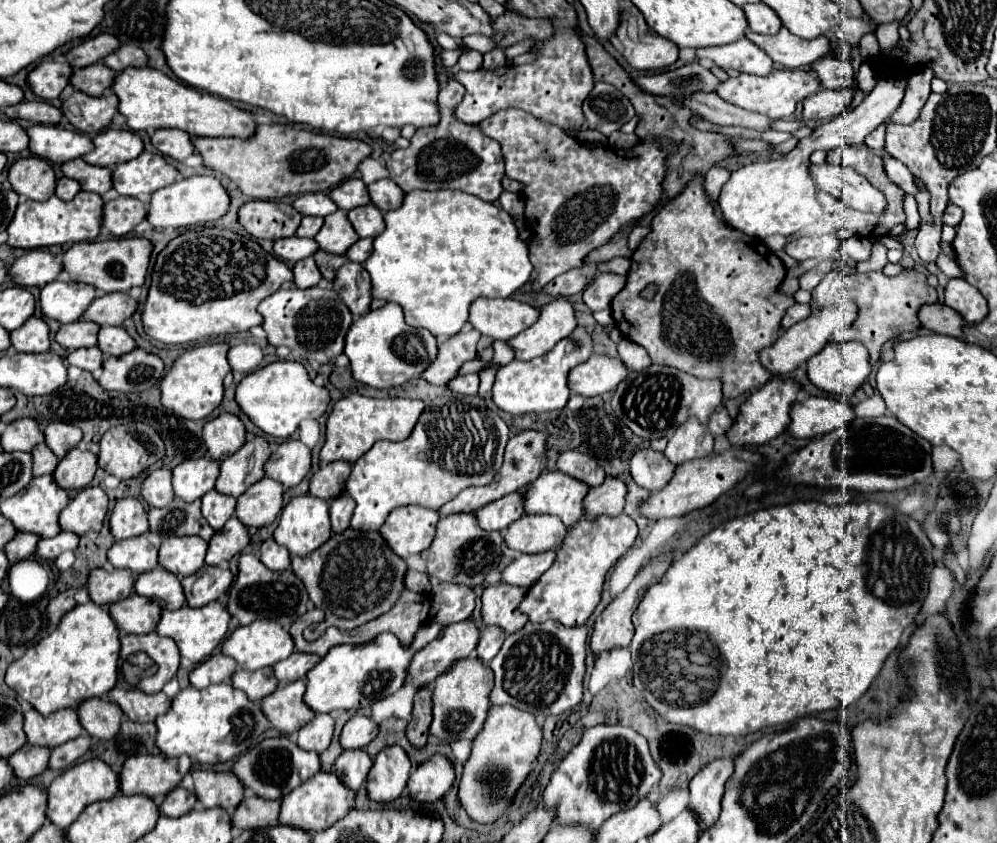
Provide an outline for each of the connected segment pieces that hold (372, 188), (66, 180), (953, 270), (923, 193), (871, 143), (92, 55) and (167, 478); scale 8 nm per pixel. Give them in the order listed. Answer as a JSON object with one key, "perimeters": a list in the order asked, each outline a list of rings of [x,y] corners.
{"perimeters":[[[[380,179],[376,183],[370,183],[368,191],[370,191],[372,203],[382,213],[398,209],[402,205],[402,201],[404,201],[404,191],[394,181],[390,181],[390,179]]],[[[60,177],[60,179],[58,179],[58,185],[56,185],[56,195],[58,195],[60,199],[70,201],[70,199],[72,199],[78,191],[80,191],[78,181],[74,181],[74,179],[70,179],[70,177]]],[[[940,251],[936,265],[938,265],[938,267],[942,269],[942,273],[948,275],[948,277],[958,277],[958,275],[960,275],[960,269],[958,269],[956,261],[954,261],[950,255],[946,255],[944,251]]],[[[914,177],[914,181],[916,181],[916,187],[918,187],[916,201],[918,201],[918,207],[920,207],[920,217],[924,221],[928,221],[928,189],[926,189],[926,185],[922,185],[922,181],[918,181],[918,177]]],[[[884,125],[876,127],[868,137],[866,137],[866,145],[870,149],[882,149],[884,147]]],[[[102,33],[102,35],[96,35],[92,39],[86,39],[84,43],[76,45],[66,55],[66,59],[74,69],[82,69],[82,67],[88,67],[88,65],[94,65],[94,63],[102,61],[106,55],[114,53],[118,47],[120,47],[118,37]]],[[[168,467],[152,471],[144,485],[142,485],[142,497],[152,507],[166,507],[170,501],[174,501],[174,489],[172,489],[172,471]]]]}

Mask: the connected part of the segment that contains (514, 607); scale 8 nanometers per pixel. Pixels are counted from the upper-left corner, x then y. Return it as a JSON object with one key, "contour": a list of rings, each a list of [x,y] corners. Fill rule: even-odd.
{"contour":[[[502,581],[488,585],[482,595],[484,625],[500,625],[506,633],[518,631],[528,621],[524,613],[518,613],[518,605],[526,591],[528,589],[520,585],[502,585]]]}

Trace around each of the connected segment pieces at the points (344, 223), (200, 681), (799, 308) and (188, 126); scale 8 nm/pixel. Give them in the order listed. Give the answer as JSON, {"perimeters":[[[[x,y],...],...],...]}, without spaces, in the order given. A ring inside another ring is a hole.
{"perimeters":[[[[336,211],[324,217],[324,225],[314,239],[318,241],[320,249],[324,249],[326,253],[344,255],[346,249],[350,249],[350,245],[354,245],[360,237],[354,233],[354,227],[350,225],[346,213]]],[[[222,653],[210,655],[206,661],[202,661],[192,673],[190,673],[190,683],[198,689],[204,689],[212,683],[224,683],[230,681],[230,677],[236,671],[236,661],[232,657],[226,657]]],[[[796,303],[796,305],[792,305],[792,307],[786,311],[786,315],[782,317],[782,327],[788,329],[788,327],[796,325],[798,321],[806,319],[808,315],[810,315],[810,305],[800,305],[800,303]]],[[[130,67],[116,75],[112,85],[120,99],[120,113],[126,115],[128,127],[134,131],[156,131],[176,127],[192,137],[254,137],[256,121],[250,111],[234,103],[184,85],[152,67]]]]}

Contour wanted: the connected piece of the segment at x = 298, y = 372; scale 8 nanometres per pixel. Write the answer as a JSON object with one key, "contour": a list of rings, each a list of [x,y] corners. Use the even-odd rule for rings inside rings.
{"contour":[[[274,361],[250,375],[246,375],[238,387],[236,387],[236,403],[240,409],[252,419],[256,427],[260,427],[264,433],[288,439],[302,419],[318,419],[324,415],[330,393],[324,387],[318,387],[312,383],[306,367],[296,361]]]}

